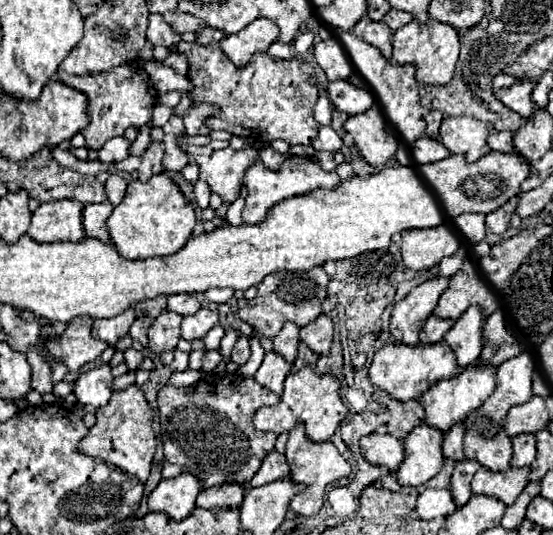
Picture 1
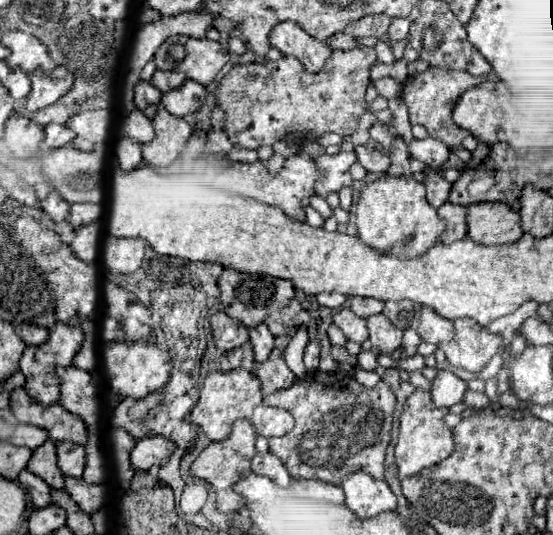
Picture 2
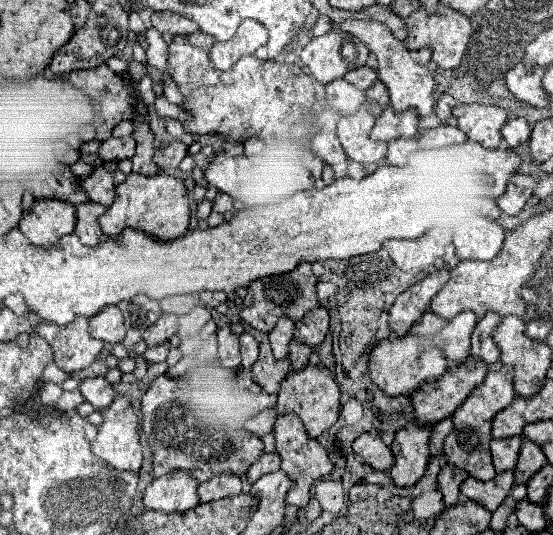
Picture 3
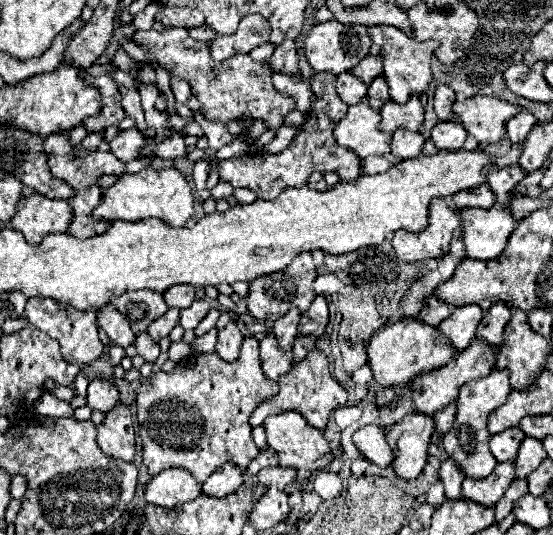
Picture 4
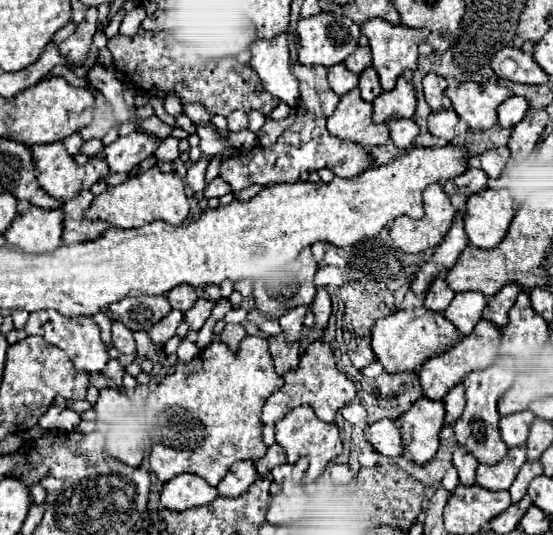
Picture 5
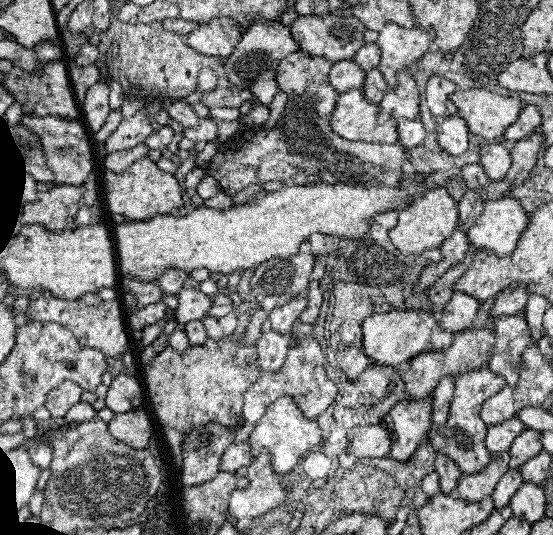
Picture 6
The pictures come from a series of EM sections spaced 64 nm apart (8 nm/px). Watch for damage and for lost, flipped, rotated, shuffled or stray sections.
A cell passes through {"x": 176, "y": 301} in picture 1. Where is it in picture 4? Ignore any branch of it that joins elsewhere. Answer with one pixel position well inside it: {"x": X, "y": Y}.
{"x": 181, "y": 296}

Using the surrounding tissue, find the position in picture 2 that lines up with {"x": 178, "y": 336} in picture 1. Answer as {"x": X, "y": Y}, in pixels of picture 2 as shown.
{"x": 371, "y": 340}

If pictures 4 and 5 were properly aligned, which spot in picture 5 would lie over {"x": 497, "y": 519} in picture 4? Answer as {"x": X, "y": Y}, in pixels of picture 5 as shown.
{"x": 511, "y": 506}

